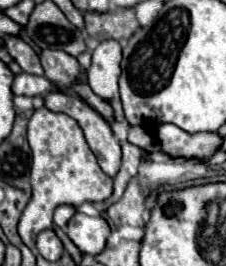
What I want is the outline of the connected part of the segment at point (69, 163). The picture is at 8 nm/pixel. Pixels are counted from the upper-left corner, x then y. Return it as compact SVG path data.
M47 108L35 110L29 120L27 138L33 154L31 186L33 196L19 220L19 236L25 246L35 248L35 238L41 230L53 226L53 212L59 204L79 206L83 202L101 202L111 196L113 182L97 164L95 154L87 146L79 124L67 114L55 114Z

